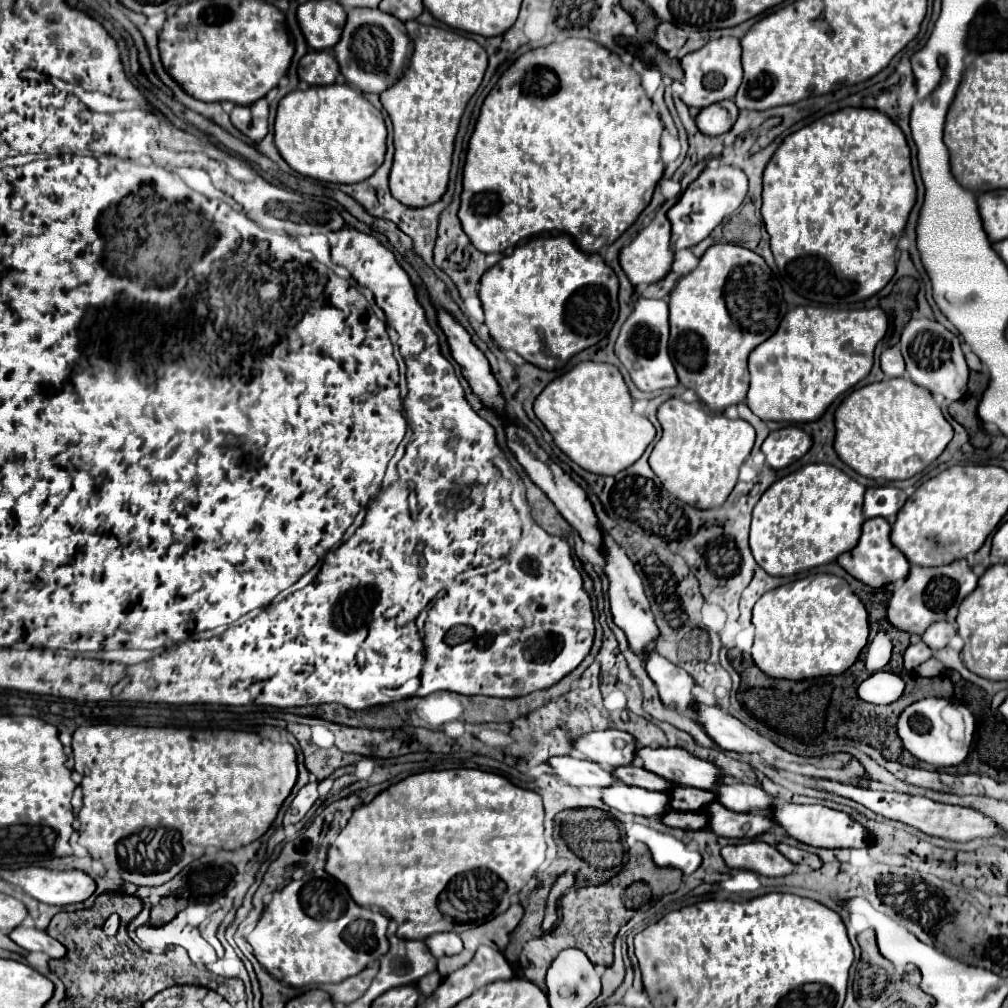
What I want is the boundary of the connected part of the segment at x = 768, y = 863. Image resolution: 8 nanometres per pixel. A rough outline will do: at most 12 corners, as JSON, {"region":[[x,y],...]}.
{"region":[[761,839],[727,845],[729,867],[765,877],[795,871],[789,859]]}

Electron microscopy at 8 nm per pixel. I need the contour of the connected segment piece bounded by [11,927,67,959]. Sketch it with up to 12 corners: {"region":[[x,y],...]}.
{"region":[[17,927],[11,939],[51,959],[67,955],[65,945],[35,927]]}

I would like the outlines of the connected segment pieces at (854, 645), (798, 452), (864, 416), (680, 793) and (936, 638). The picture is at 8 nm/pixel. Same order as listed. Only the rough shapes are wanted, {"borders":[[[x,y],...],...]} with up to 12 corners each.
{"borders":[[[809,575],[753,607],[775,679],[849,669],[869,621],[845,579]],[[799,427],[771,431],[761,451],[773,469],[801,459],[811,437]],[[903,377],[849,393],[835,451],[869,479],[933,463],[953,427]],[[677,787],[669,805],[677,811],[703,811],[717,801],[715,791]],[[941,623],[929,625],[923,633],[933,651],[945,647],[957,631],[953,625]]]}

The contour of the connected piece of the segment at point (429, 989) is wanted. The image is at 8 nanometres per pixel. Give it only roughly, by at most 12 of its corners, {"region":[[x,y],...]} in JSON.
{"region":[[433,971],[417,981],[421,998],[429,997],[442,978]]}

